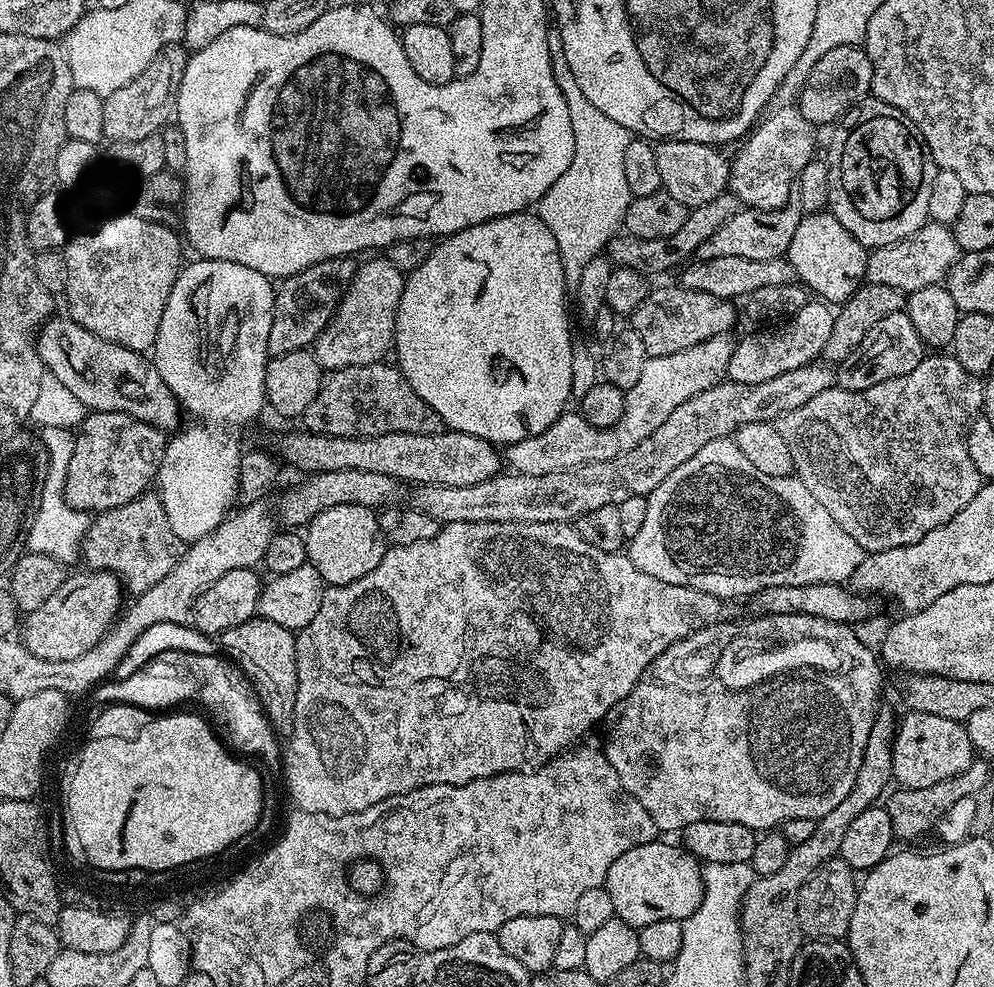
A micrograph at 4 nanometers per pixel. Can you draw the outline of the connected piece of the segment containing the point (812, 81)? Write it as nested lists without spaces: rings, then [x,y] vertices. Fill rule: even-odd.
[[[834,46],[810,70],[810,78],[806,78],[806,86],[802,86],[802,94],[798,101],[800,113],[814,126],[820,124],[835,125],[836,121],[849,112],[859,100],[865,99],[872,90],[872,67],[870,58],[864,53],[863,47]]]

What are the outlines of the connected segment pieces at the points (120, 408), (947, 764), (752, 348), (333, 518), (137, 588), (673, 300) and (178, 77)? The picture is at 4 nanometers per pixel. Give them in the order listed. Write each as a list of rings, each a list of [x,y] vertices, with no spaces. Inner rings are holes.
[[[53,318],[41,324],[34,340],[36,353],[46,371],[54,374],[88,410],[130,414],[165,434],[181,427],[180,403],[145,353],[98,338],[78,322],[63,319]]]
[[[905,711],[892,743],[892,779],[900,788],[925,788],[962,774],[974,759],[972,739],[961,721]],[[904,715],[904,716],[903,716]]]
[[[819,298],[809,299],[798,314],[787,317],[775,326],[761,327],[764,328],[761,332],[752,332],[741,340],[737,339],[732,346],[727,379],[739,384],[757,384],[767,382],[769,378],[778,378],[778,374],[798,370],[798,366],[819,361],[830,338],[830,330],[834,330],[836,312],[828,308],[831,307]]]
[[[357,504],[354,506],[330,506],[330,510],[322,510],[306,526],[303,537],[306,542],[308,563],[314,566],[314,570],[318,570],[318,574],[322,574],[325,585],[328,586],[349,584],[358,582],[358,578],[366,578],[366,574],[370,574],[370,570],[374,570],[374,566],[378,566],[378,562],[382,562],[386,551],[386,541],[380,529],[379,515],[373,509]]]
[[[145,494],[126,502],[126,506],[118,506],[99,513],[89,523],[82,545],[82,560],[83,563],[88,563],[85,565],[89,569],[116,573],[129,593],[139,594],[150,586],[162,582],[162,578],[166,578],[166,574],[174,570],[174,566],[180,561],[181,551],[182,542],[178,534],[174,534],[170,522],[166,522],[166,510],[162,506],[159,495]]]
[[[656,288],[648,293],[646,302],[638,306],[630,317],[630,328],[635,331],[648,356],[678,354],[698,342],[706,342],[712,336],[731,333],[736,320],[737,305],[731,300],[714,298],[714,294],[702,294],[698,290],[681,288]]]
[[[179,43],[169,44],[157,54],[154,62],[150,62],[150,66],[146,66],[146,70],[142,70],[142,74],[138,74],[138,78],[104,97],[102,126],[109,141],[138,142],[138,138],[155,136],[165,127],[163,116],[173,115],[176,92],[180,88],[189,55],[189,49]]]

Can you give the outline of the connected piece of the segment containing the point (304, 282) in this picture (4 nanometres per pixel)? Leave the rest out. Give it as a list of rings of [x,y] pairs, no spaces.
[[[335,256],[311,264],[306,270],[293,276],[285,276],[279,281],[275,289],[276,297],[268,339],[269,357],[290,354],[290,350],[302,350],[315,345],[322,330],[326,330],[326,326],[332,321],[345,290],[356,277],[357,267],[357,261],[353,257]]]

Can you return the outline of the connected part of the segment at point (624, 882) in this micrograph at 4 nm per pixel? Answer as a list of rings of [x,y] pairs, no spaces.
[[[653,842],[626,850],[614,866],[610,866],[603,887],[614,901],[615,919],[626,922],[631,928],[641,929],[650,922],[663,920],[684,921],[704,897],[704,874],[701,861],[683,847]]]

